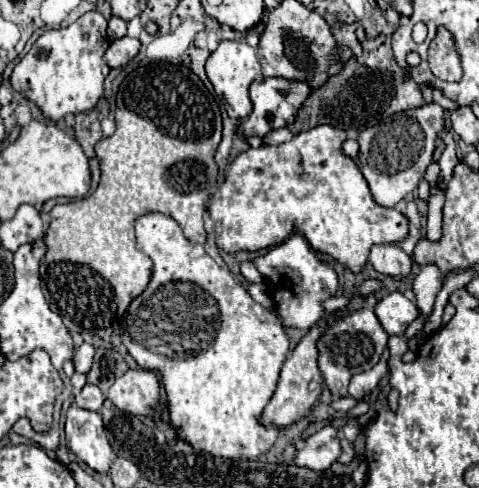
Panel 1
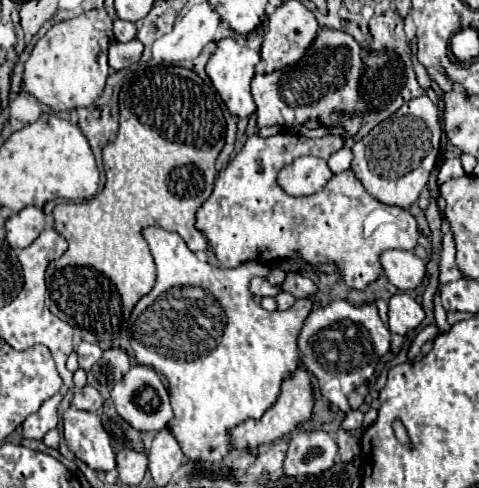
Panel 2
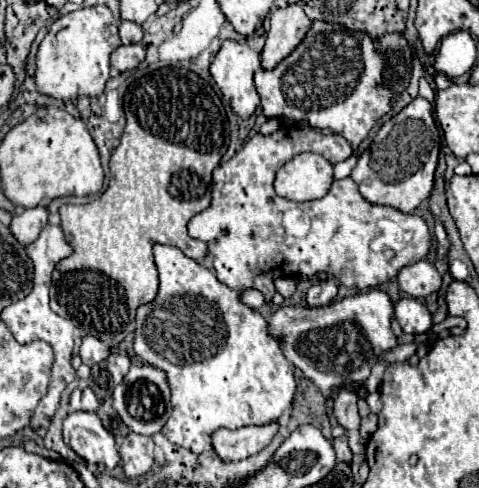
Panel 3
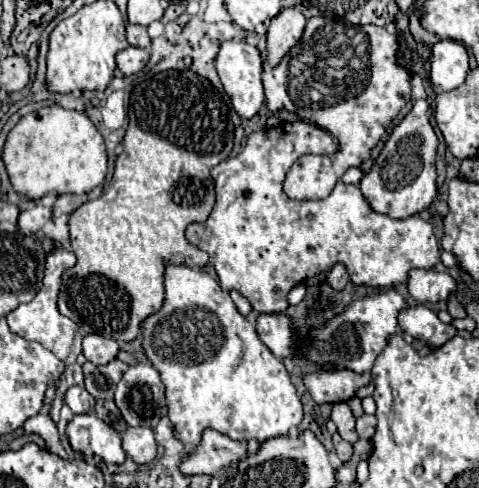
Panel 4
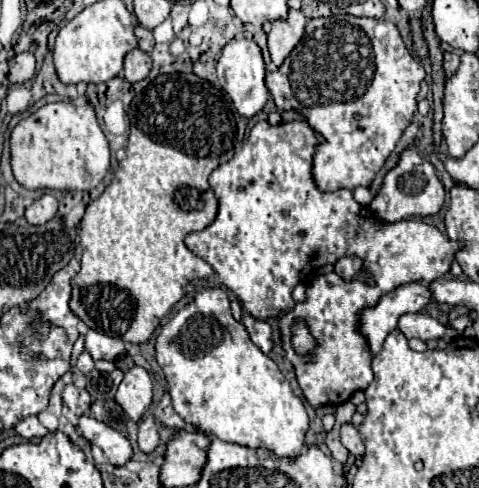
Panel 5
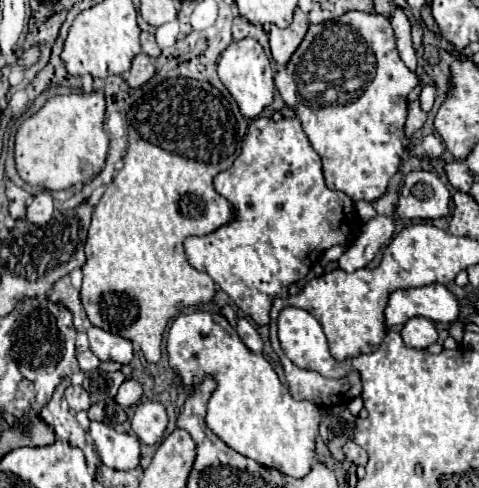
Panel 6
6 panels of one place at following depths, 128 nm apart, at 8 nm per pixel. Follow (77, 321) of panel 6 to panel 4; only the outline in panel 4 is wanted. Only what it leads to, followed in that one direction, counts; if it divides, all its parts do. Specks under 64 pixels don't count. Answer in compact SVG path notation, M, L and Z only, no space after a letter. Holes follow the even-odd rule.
M54 240L54 248L52 252L48 252L46 256L46 270L44 270L44 280L42 280L42 288L38 290L38 294L34 296L32 302L28 304L20 304L16 310L12 310L6 318L8 318L8 326L14 334L26 338L26 340L38 340L42 346L46 346L48 350L52 350L60 360L66 360L70 348L72 348L72 340L76 334L76 324L62 316L56 308L56 300L58 300L58 290L60 290L60 276L66 268L72 268L76 264L76 256L72 250L64 248L60 242Z

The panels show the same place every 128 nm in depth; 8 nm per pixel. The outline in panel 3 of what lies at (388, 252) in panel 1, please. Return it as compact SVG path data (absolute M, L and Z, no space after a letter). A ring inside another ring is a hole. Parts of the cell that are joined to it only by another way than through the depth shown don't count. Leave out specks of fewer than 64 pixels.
M418 260L414 264L400 268L396 278L398 278L400 290L404 290L408 296L414 296L414 298L422 298L432 292L438 292L442 284L440 272L426 260Z

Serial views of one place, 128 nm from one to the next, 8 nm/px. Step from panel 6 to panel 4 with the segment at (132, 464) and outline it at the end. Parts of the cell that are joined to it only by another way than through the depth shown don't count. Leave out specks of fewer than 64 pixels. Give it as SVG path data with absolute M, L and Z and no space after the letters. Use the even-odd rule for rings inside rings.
M94 414L74 416L66 426L66 438L76 452L88 452L90 448L106 464L122 464L126 458L120 434Z

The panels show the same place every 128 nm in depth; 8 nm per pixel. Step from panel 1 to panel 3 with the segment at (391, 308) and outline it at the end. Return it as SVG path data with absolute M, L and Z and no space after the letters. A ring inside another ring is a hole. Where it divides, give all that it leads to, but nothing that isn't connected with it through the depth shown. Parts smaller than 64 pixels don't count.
M402 298L394 304L394 318L398 320L400 328L406 334L418 334L418 332L428 332L432 326L432 316L426 310L422 302L416 298Z

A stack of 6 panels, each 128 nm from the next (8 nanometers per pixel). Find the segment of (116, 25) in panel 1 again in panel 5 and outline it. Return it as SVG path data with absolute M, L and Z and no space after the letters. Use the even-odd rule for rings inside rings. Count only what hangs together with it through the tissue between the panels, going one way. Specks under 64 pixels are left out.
M136 26L134 36L136 36L136 40L138 40L138 48L140 48L140 50L152 52L152 48L154 48L154 36L152 36L152 32L150 32L148 28Z

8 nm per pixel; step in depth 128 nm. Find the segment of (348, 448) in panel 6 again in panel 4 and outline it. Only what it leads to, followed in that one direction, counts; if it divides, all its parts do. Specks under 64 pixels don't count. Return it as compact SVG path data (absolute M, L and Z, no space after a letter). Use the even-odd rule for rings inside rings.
M336 402L336 404L332 404L332 422L338 426L338 434L346 440L346 442L350 442L350 444L354 444L354 442L358 442L358 434L356 434L356 430L354 430L354 424L356 424L356 418L354 418L354 414L352 414L352 410L348 408L348 402Z

